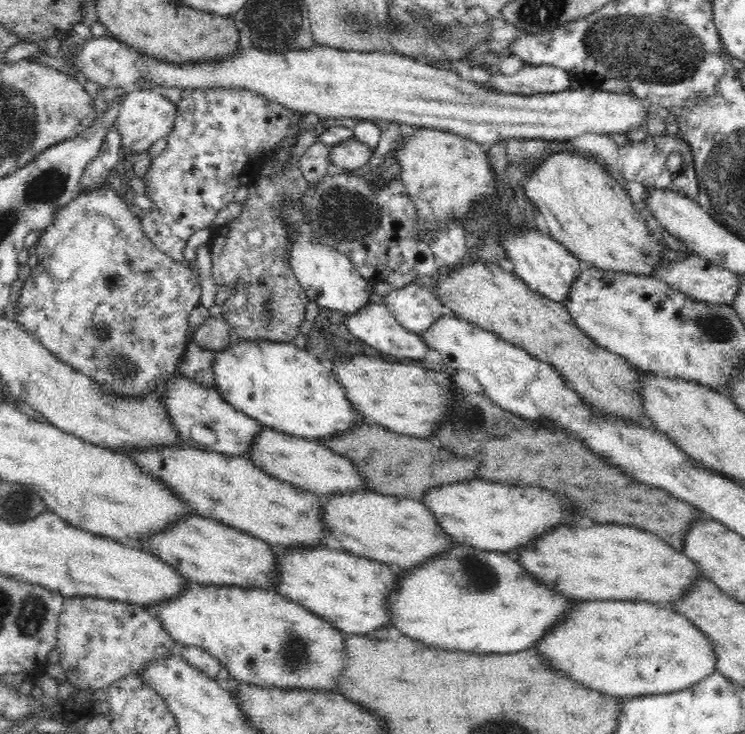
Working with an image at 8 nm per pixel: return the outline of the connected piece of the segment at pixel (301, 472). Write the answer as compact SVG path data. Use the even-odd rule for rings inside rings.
M265 427L256 434L254 444L246 456L264 472L321 497L368 490L360 469L348 457L326 448L318 440L300 438Z

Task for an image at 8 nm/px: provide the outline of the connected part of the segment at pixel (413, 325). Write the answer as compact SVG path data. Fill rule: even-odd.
M411 283L403 288L393 288L384 299L396 321L418 335L428 331L442 316L441 301L430 285Z

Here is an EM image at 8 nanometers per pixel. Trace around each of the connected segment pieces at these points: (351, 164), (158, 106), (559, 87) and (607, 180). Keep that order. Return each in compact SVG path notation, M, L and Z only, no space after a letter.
M353 136L332 147L329 152L329 159L333 168L356 170L356 168L362 168L368 164L373 152L374 150Z
M158 88L150 90L129 90L122 98L119 115L115 122L116 130L121 136L121 146L128 153L143 153L159 138L166 138L173 129L176 118L176 105L172 103Z
M528 65L512 76L498 72L484 85L504 94L532 96L568 90L570 79L570 75L562 68Z
M550 152L538 166L530 168L527 178L524 184L526 196L543 214L550 229L550 236L563 244L585 266L614 273L652 277L659 265L675 265L664 259L666 244L662 244L658 233L646 227L646 219L632 204L623 182L608 174L595 160L575 152Z

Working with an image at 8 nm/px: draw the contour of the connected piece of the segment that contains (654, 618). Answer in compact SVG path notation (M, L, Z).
M582 600L578 604L574 604L570 608L570 612L566 612L566 618L562 622L558 622L550 632L546 632L542 636L542 640L538 640L534 646L534 651L538 651L540 659L550 663L552 669L562 671L566 677L576 681L576 683L584 684L592 690L600 690L604 694L613 697L640 697L642 695L661 695L671 692L678 692L700 682L704 678L708 678L714 671L716 671L716 655L714 655L714 645L710 643L710 639L692 624L688 617L680 615L676 610L666 610L666 608L659 608L654 603L647 603L646 601L634 600Z

